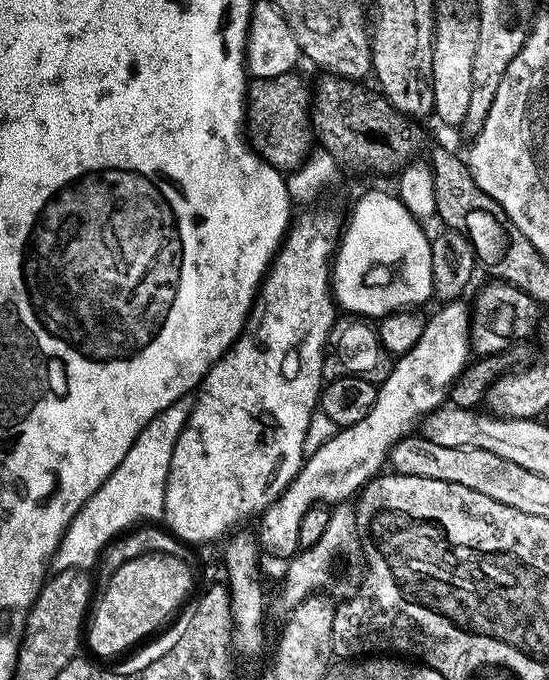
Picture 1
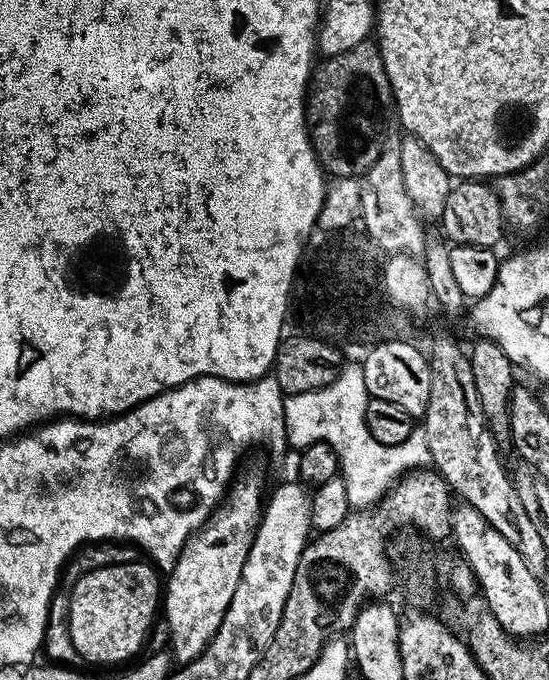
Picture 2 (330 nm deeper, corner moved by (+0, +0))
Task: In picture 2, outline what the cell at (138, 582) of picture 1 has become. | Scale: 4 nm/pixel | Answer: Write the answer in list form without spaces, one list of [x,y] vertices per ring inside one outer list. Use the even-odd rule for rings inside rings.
[[[151,563],[111,564],[98,570],[90,570],[76,580],[68,593],[68,629],[74,650],[78,650],[81,661],[92,664],[116,664],[119,660],[131,661],[136,651],[148,636],[152,619],[158,616],[162,604],[162,580]]]

